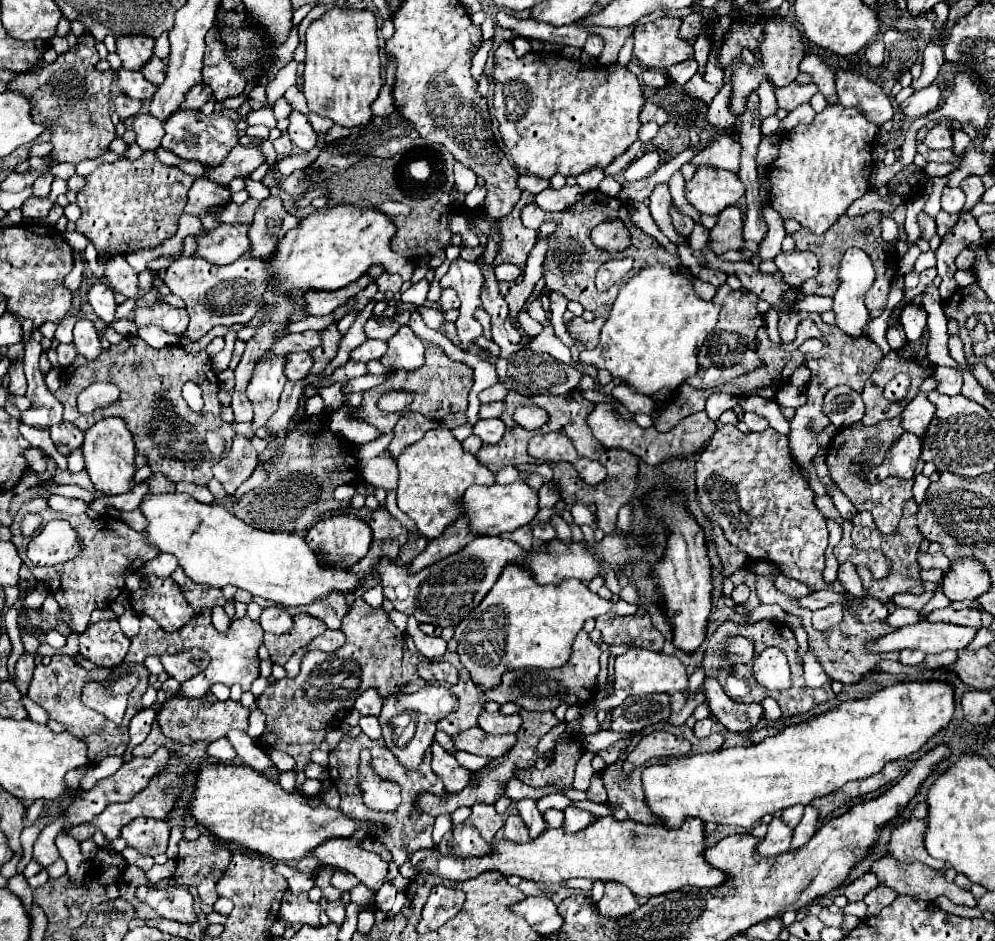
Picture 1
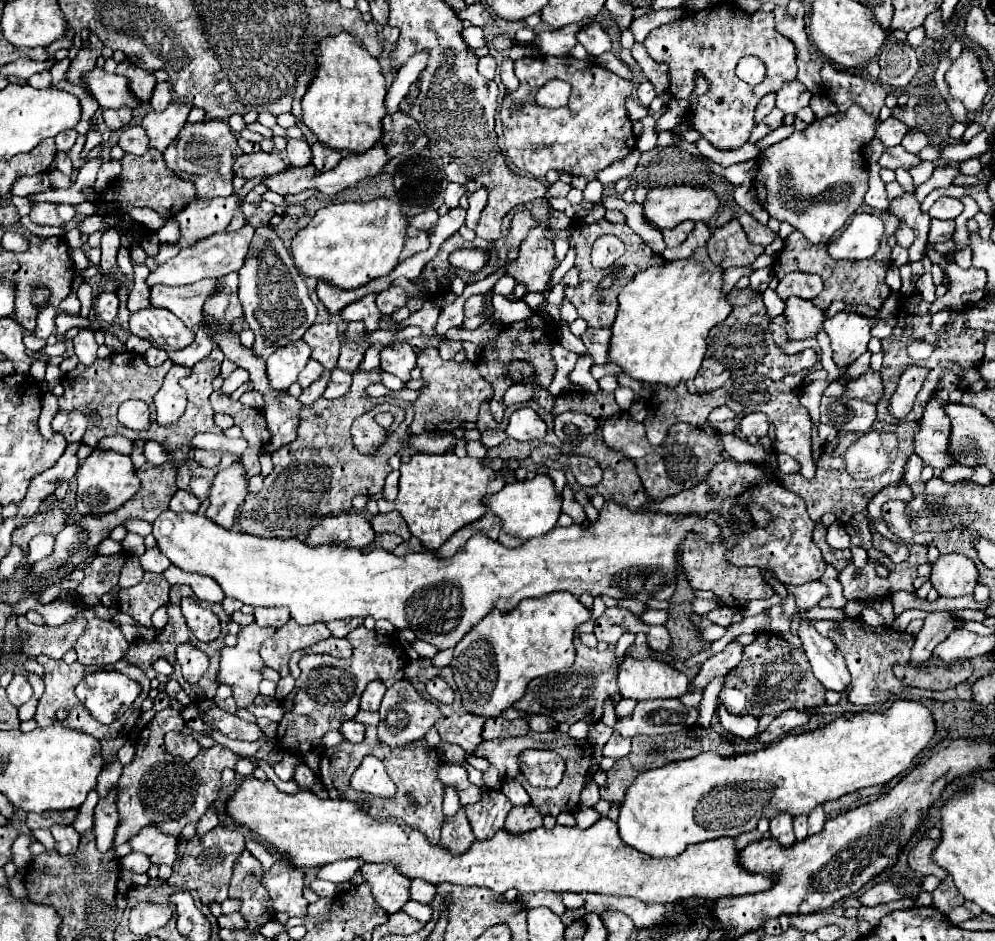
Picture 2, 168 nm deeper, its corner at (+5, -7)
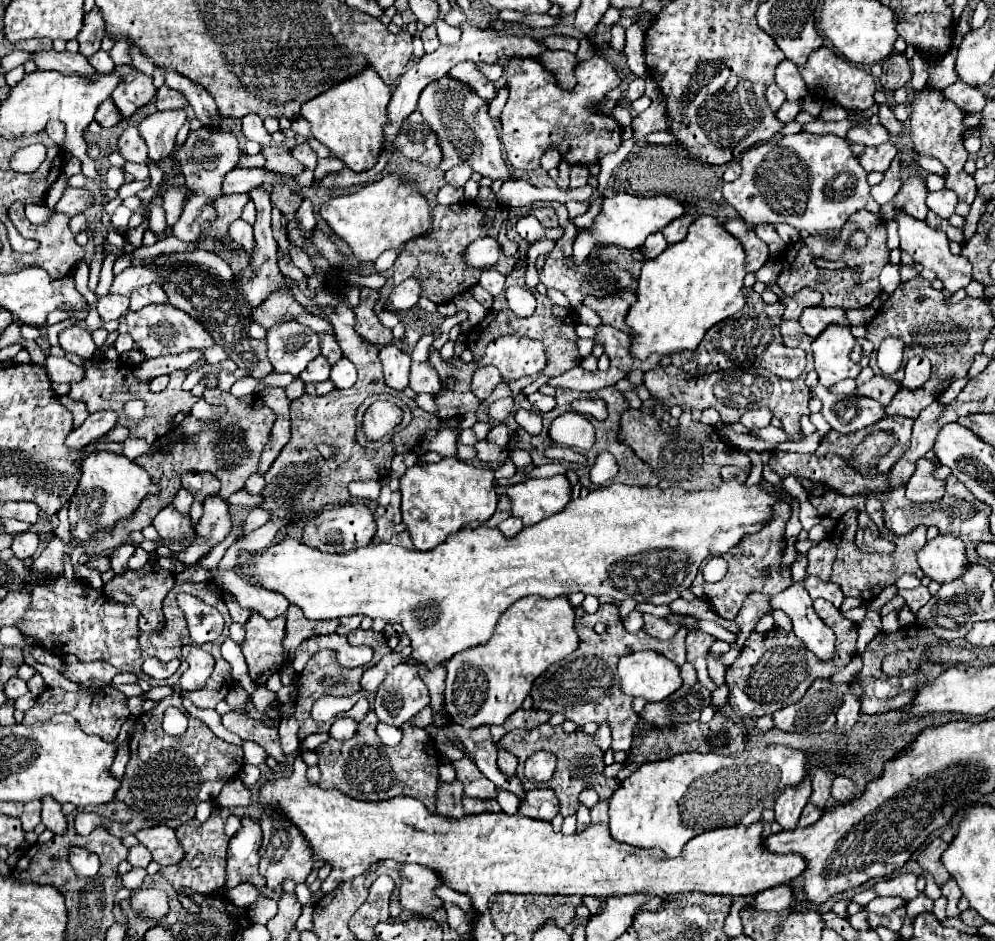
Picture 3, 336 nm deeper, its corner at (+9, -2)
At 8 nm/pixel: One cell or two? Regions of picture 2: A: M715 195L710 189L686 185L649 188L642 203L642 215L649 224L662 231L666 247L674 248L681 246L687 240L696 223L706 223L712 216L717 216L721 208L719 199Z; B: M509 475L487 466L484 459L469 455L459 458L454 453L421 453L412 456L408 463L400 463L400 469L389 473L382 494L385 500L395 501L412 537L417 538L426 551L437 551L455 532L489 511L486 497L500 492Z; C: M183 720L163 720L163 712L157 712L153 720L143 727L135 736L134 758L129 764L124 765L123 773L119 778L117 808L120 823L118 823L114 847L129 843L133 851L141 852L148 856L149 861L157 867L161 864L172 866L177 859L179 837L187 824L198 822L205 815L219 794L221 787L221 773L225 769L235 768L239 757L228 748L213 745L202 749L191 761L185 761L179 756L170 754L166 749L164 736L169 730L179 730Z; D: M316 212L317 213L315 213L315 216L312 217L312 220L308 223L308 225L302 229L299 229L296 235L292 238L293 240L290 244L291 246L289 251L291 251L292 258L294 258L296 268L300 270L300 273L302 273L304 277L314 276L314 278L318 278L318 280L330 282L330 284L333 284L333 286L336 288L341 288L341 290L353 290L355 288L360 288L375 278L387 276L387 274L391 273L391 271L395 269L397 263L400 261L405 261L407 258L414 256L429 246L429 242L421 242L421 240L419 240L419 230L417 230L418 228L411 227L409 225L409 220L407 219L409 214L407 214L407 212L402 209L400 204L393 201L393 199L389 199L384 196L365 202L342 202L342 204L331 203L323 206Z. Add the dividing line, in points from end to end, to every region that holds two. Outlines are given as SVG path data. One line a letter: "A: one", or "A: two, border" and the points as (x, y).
A: two, border (695, 223), (690, 219), (686, 219), (662, 231)
B: two, border (399, 469), (398, 493), (394, 500)
C: two, border (178, 838), (151, 824), (145, 825), (128, 842)
D: two, border (409, 225), (406, 231), (404, 246), (399, 254), (400, 260)

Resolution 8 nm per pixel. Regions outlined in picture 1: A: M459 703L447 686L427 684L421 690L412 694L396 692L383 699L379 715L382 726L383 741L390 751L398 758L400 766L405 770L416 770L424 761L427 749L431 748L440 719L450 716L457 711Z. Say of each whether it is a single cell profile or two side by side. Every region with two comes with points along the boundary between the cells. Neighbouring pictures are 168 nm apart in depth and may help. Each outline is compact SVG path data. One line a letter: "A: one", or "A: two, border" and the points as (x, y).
A: one

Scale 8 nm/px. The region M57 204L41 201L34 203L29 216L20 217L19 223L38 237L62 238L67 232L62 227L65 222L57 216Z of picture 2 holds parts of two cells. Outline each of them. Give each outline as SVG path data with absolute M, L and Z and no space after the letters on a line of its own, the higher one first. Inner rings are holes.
M38 202L34 203L29 214L31 221L41 226L61 227L65 222L57 216L57 204L55 202Z
M29 216L20 217L19 223L23 227L27 228L29 232L31 232L31 234L41 238L62 238L67 234L67 232L64 230L62 226L41 226L40 224L35 224L35 222L31 221Z

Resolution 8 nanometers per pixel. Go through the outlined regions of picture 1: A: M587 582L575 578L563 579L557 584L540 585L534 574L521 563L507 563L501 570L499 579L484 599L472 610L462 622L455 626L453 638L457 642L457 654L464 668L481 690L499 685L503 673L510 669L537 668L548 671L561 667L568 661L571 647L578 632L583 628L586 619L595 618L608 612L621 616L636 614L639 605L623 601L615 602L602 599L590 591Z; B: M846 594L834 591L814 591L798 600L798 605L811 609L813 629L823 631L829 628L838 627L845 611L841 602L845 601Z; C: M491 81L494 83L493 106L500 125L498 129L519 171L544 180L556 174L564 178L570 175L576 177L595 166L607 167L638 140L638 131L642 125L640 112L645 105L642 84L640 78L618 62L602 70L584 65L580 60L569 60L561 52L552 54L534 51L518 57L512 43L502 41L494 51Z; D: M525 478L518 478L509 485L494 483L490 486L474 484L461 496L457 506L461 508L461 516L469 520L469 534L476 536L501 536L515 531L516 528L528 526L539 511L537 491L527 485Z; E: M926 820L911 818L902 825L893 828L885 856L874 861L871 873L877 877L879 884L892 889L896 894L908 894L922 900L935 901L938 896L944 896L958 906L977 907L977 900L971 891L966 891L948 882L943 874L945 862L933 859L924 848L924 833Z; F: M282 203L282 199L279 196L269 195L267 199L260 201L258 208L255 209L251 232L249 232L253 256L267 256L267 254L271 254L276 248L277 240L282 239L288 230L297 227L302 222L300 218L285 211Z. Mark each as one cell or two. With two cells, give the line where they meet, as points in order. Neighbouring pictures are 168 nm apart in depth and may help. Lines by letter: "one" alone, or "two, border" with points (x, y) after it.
A: one
B: two, border (840, 603), (828, 603), (813, 612)
C: one
D: one
E: two, border (886, 855), (893, 856), (901, 862), (924, 862), (931, 868), (942, 871)
F: one

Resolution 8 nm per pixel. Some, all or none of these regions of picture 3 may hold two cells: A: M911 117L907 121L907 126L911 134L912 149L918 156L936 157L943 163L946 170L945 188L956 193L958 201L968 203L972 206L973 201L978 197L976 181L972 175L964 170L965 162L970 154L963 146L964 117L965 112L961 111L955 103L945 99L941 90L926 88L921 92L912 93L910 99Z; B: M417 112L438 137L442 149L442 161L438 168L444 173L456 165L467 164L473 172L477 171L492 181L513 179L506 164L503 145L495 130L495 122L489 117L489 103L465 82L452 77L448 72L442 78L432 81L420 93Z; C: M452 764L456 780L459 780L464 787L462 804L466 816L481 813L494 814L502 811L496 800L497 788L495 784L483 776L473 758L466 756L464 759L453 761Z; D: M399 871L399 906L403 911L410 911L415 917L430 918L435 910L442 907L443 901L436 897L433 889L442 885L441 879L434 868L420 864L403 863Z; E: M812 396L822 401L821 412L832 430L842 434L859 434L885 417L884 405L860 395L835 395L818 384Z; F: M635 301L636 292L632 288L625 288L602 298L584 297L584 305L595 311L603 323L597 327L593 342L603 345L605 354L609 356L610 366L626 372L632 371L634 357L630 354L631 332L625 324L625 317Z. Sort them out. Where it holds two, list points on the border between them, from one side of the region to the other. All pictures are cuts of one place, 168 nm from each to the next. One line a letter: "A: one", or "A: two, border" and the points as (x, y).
A: one
B: one
C: two, border (464, 796), (480, 798), (495, 799)
D: one
E: one
F: two, border (603, 324), (615, 326), (629, 334)

